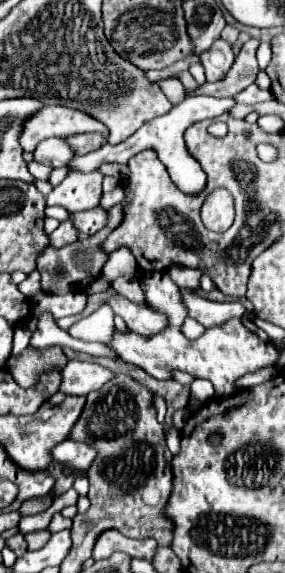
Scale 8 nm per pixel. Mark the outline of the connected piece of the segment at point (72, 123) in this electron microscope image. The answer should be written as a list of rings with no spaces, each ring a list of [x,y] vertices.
[[[42,106],[24,120],[20,132],[20,146],[32,152],[42,140],[52,136],[72,136],[80,132],[106,132],[106,126],[86,112],[68,106]]]

